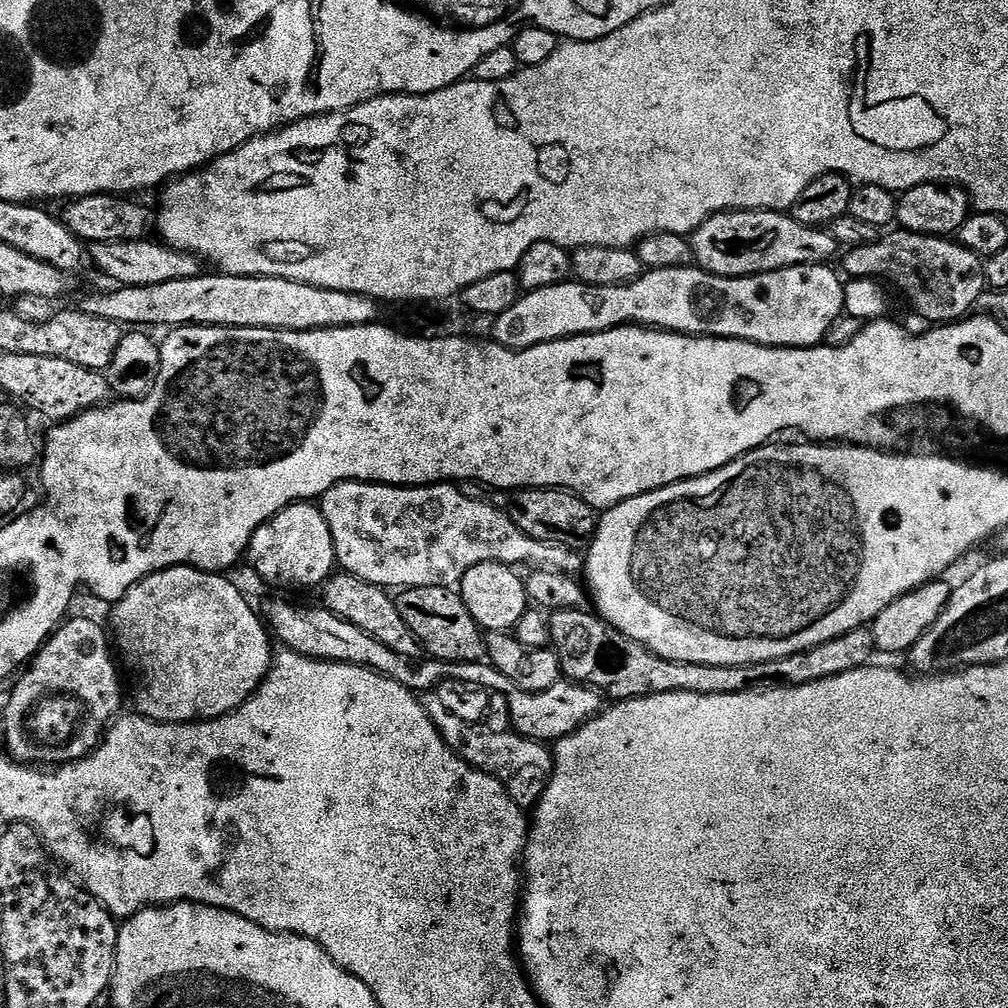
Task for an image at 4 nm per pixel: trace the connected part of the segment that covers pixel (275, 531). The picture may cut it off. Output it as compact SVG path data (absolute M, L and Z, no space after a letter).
M312 502L291 504L284 508L275 518L267 520L252 536L248 543L246 553L247 563L252 563L252 568L264 580L272 584L293 584L296 588L319 589L329 576L337 571L336 551L334 538L330 534L330 526L321 514L319 507Z

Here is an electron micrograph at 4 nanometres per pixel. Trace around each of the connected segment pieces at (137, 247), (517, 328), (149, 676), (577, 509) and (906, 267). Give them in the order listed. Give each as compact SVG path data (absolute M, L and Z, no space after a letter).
M145 238L130 242L98 242L91 245L90 260L104 276L109 276L120 286L158 286L162 282L174 282L182 278L194 278L201 275L201 257L192 252L183 252L155 239Z
M803 264L802 266L790 266L777 272L767 272L757 276L711 276L699 266L690 268L671 268L670 270L648 270L643 276L638 277L632 284L626 286L590 286L579 282L569 282L558 286L546 286L546 290L534 290L524 292L519 300L510 306L500 316L495 317L490 333L491 339L504 348L533 348L539 344L548 344L552 340L566 340L570 336L588 336L592 332L605 332L611 328L623 328L625 326L651 326L662 328L666 332L682 332L685 336L726 336L729 340L749 340L755 344L764 344L768 348L814 348L827 337L830 326L834 326L844 312L844 285L840 280L841 273L835 272L828 264Z
M177 566L164 568L148 576L122 597L115 605L112 612L112 628L114 633L114 644L119 655L128 659L132 672L140 676L140 708L139 715L145 720L155 720L157 724L195 724L197 720L216 720L219 716L225 716L236 712L260 689L268 673L271 672L274 663L274 651L272 652L273 637L262 619L261 613L252 609L252 604L228 581L229 577L215 572L205 572L191 566Z
M525 488L517 491L510 500L510 515L526 535L542 542L580 550L596 537L597 509L575 492L562 488Z
M892 231L881 235L872 244L849 247L843 253L843 271L858 280L893 284L912 303L913 310L922 319L929 320L929 325L939 326L965 319L975 309L972 307L979 302L980 295L981 300L985 295L985 261L952 238L927 236L925 232Z

